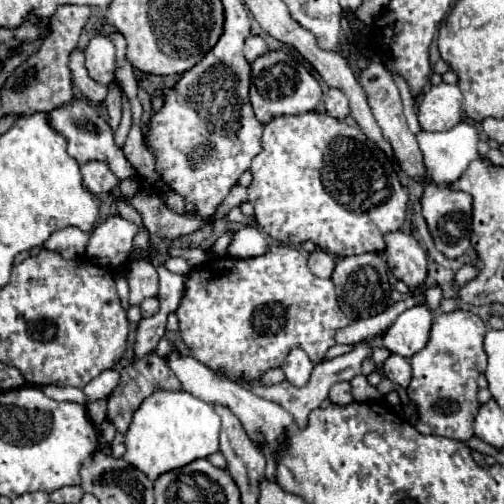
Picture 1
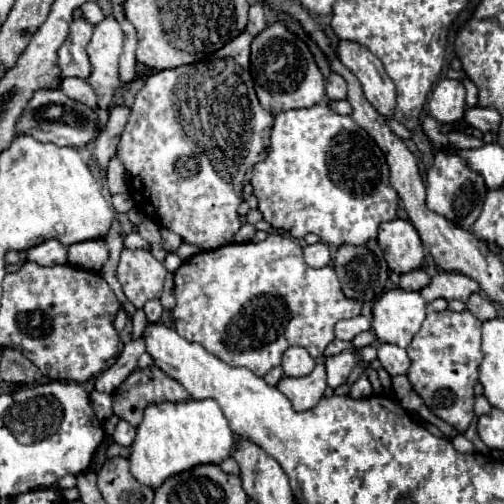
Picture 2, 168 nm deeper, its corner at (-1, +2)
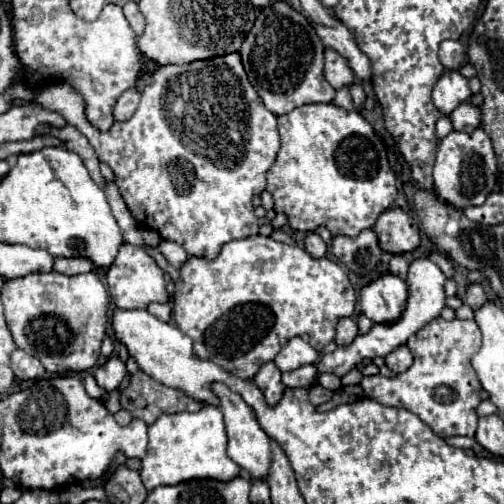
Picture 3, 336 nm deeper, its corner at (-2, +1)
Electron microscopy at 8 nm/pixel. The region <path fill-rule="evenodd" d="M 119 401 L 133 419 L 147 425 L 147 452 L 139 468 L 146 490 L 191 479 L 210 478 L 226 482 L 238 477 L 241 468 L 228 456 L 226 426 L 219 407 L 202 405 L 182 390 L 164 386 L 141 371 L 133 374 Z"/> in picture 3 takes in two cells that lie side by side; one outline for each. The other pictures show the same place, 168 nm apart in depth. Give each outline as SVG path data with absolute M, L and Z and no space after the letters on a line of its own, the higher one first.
M141 371L133 374L119 401L133 419L144 421L146 425L153 424L161 414L197 412L202 406L182 390L164 386Z
M202 405L197 412L180 412L161 414L153 424L147 425L147 452L141 459L139 474L146 490L151 491L158 486L180 484L191 479L210 478L226 482L238 477L240 466L232 461L227 453L227 432L222 411L219 407Z

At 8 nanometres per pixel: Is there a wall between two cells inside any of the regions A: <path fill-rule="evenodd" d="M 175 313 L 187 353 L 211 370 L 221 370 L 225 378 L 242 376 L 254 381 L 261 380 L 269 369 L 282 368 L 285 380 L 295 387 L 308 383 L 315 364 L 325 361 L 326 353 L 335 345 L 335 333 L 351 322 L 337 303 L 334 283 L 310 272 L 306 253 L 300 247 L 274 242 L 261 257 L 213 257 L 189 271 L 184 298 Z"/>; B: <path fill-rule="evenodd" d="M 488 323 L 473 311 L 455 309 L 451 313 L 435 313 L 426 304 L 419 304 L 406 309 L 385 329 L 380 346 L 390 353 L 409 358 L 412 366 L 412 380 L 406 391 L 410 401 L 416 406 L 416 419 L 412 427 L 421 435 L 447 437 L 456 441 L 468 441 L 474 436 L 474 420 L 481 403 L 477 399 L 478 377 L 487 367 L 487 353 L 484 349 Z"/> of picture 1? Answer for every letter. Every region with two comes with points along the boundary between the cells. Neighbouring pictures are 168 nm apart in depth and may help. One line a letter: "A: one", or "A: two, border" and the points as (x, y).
A: two, border (314, 364), (299, 347), (295, 347), (285, 357), (281, 367)
B: two, border (436, 313), (431, 322), (427, 343), (408, 357)

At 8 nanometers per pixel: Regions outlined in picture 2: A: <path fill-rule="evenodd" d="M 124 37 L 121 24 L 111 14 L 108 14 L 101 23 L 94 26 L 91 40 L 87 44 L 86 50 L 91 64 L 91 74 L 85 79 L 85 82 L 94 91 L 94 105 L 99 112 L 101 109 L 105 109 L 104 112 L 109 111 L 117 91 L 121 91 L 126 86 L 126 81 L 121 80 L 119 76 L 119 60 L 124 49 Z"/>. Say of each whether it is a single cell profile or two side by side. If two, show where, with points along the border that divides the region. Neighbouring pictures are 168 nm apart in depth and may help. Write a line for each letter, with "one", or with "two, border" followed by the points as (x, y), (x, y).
A: one

